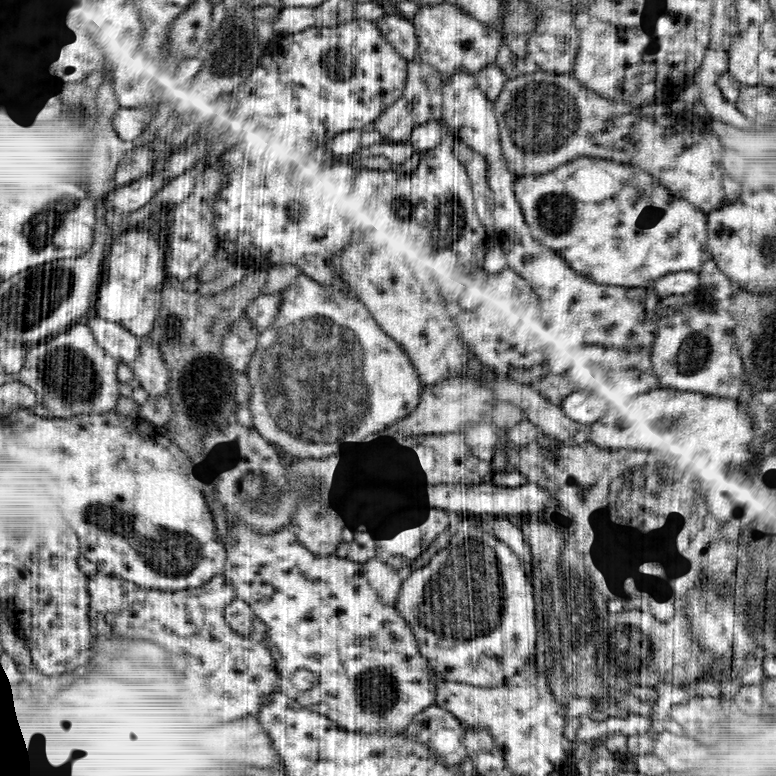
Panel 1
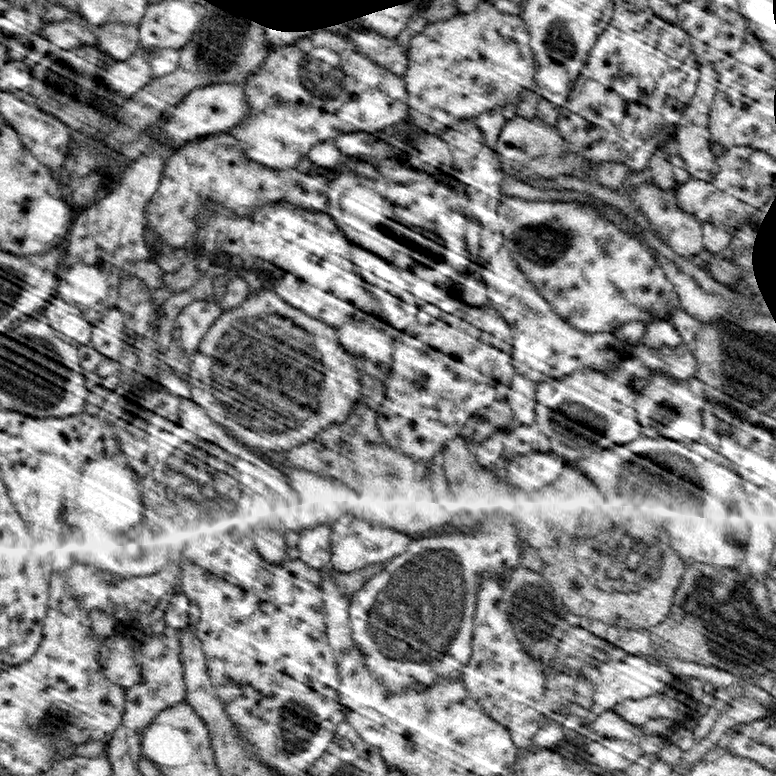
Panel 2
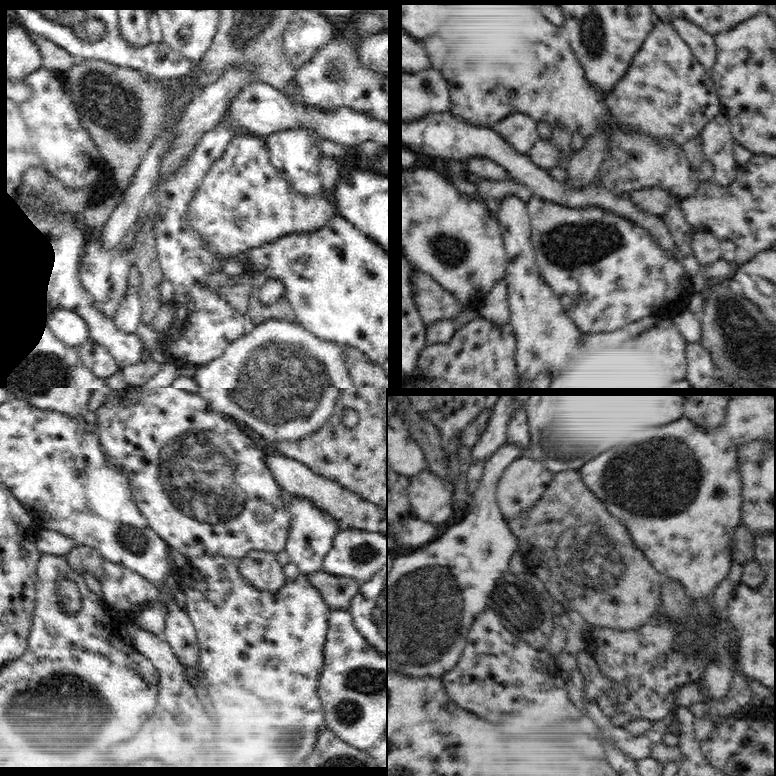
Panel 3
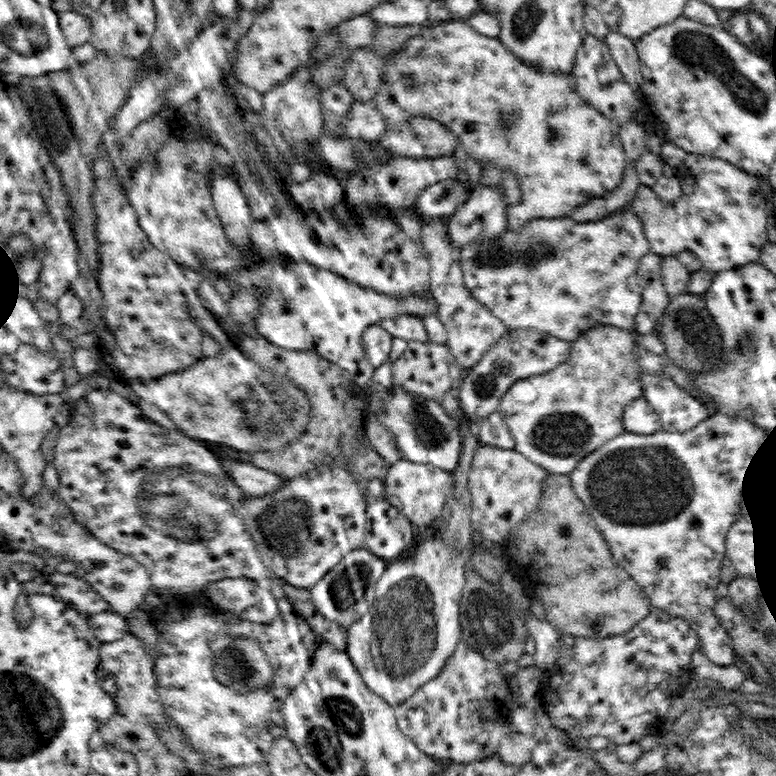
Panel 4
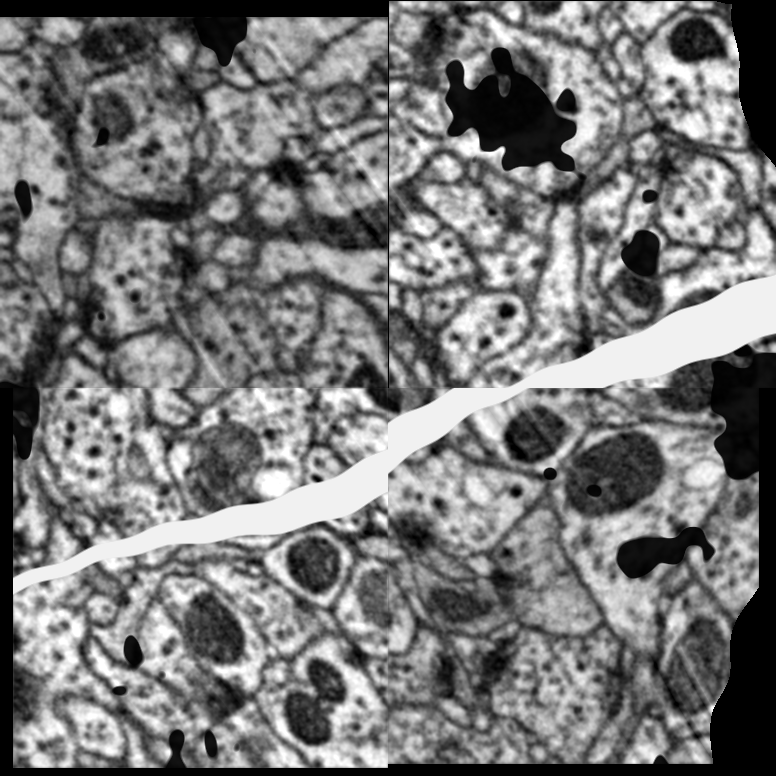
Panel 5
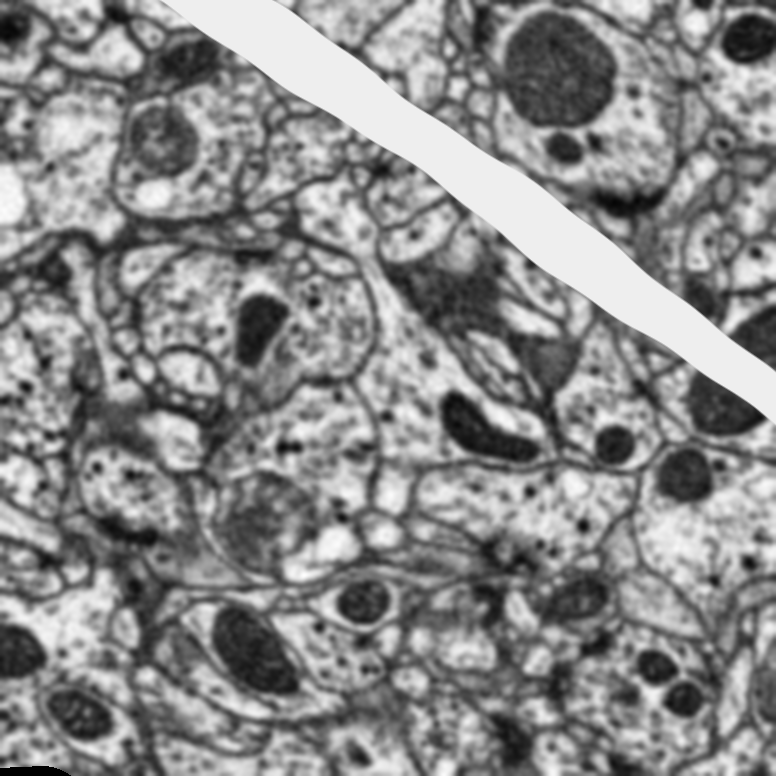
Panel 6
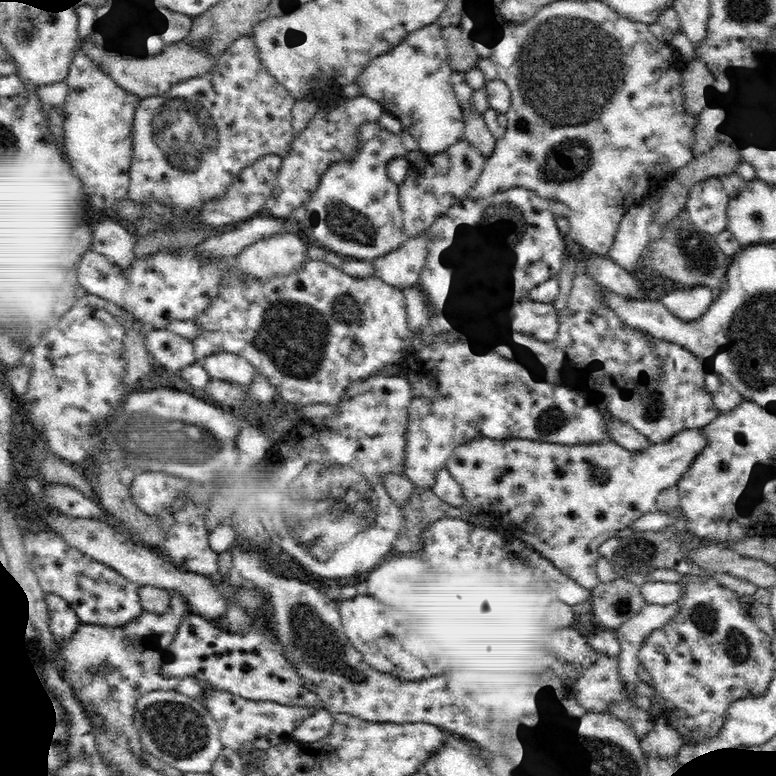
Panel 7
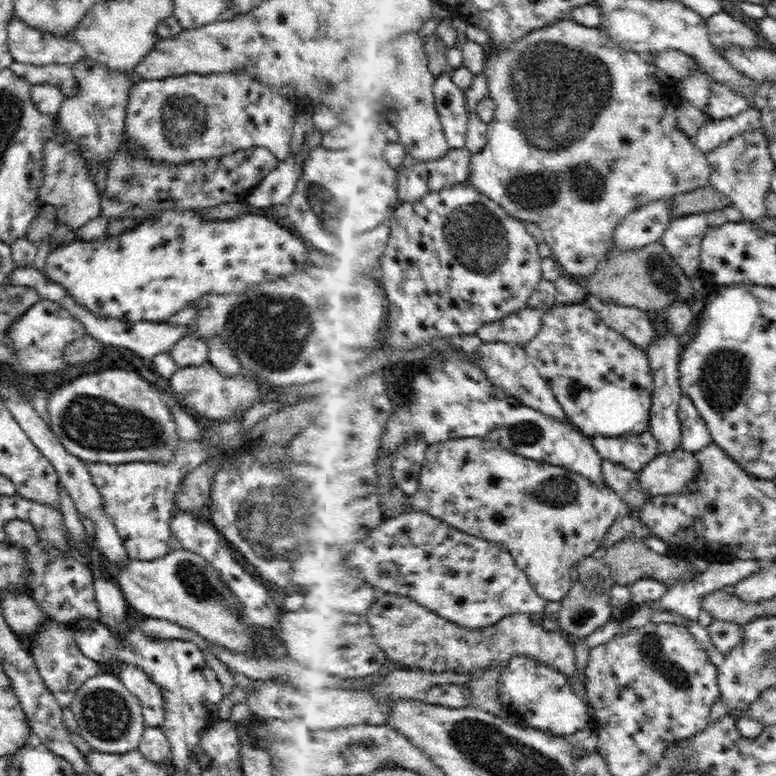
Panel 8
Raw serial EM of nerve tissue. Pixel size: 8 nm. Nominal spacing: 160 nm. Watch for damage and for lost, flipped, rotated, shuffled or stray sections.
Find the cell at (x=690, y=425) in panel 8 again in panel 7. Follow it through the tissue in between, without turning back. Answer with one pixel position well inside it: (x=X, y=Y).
(x=726, y=397)

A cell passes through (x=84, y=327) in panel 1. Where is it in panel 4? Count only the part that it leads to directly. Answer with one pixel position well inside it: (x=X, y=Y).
(x=19, y=421)

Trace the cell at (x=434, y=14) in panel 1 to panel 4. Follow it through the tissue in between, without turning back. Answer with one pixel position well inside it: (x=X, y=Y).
(x=564, y=150)

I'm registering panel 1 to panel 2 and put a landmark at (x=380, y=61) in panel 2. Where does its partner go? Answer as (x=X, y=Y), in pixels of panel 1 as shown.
(x=384, y=45)

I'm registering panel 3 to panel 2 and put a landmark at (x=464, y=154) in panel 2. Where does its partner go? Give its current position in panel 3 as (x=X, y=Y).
(x=500, y=154)

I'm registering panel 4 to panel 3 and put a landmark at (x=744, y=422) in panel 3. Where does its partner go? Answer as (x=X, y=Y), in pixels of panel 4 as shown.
(x=727, y=442)

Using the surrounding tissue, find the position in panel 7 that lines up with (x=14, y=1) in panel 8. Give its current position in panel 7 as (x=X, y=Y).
(x=0, y=27)

